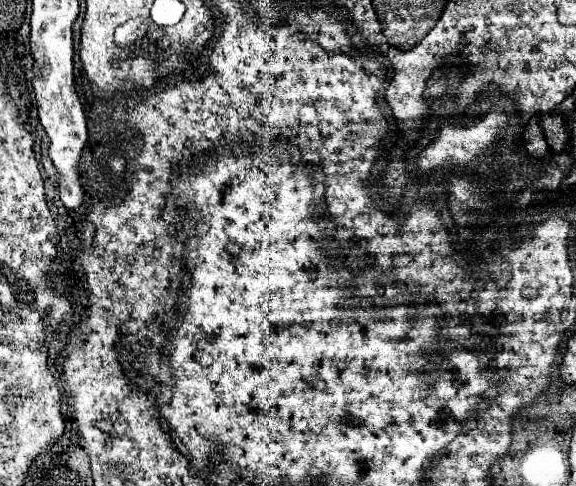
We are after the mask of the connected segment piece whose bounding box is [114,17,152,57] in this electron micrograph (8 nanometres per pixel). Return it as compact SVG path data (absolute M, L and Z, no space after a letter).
M136 17L136 19L130 19L124 25L118 25L114 29L114 43L124 51L126 57L129 53L129 47L147 34L151 21L150 17L148 19Z

